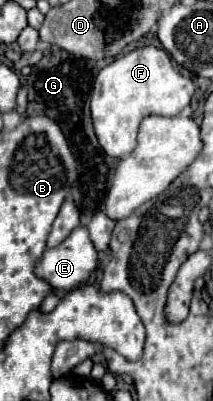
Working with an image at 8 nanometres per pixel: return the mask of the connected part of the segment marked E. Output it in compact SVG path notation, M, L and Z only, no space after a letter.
M76 227L72 235L58 247L46 249L34 271L52 289L72 291L86 283L96 269L96 249L86 227Z

